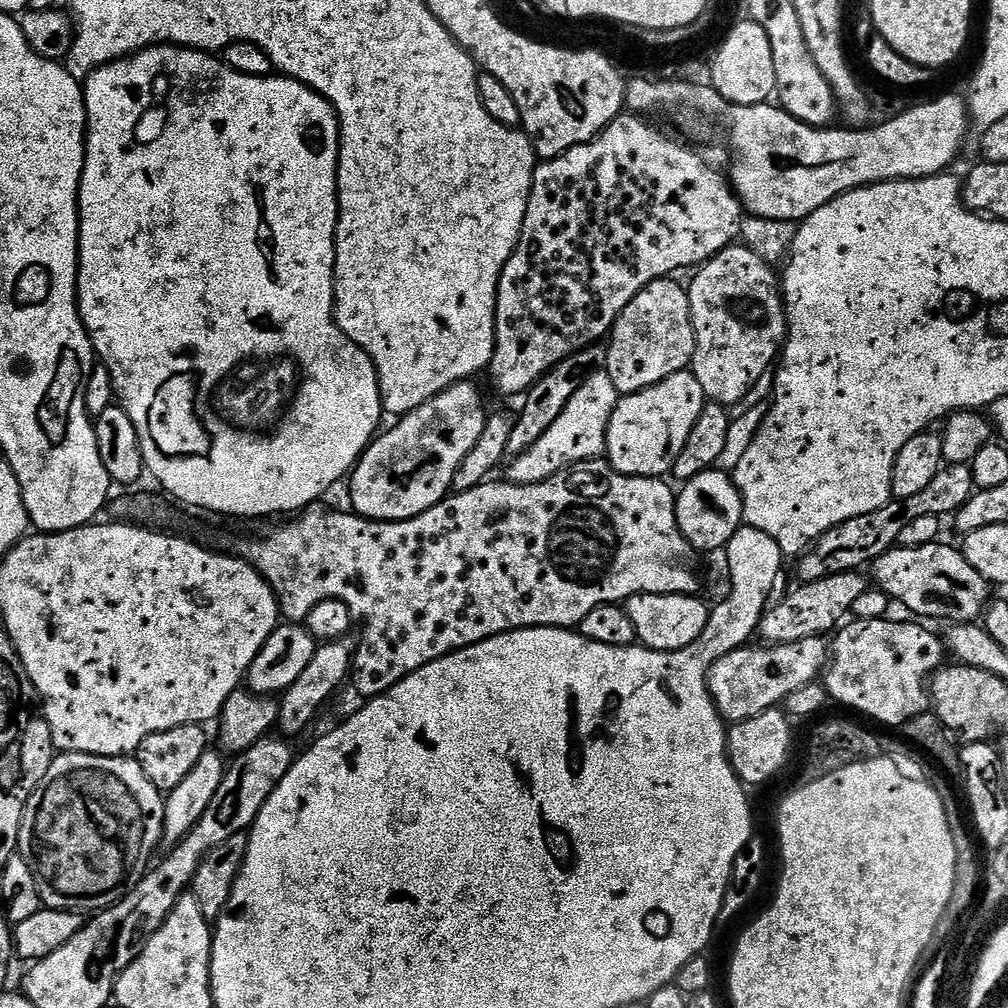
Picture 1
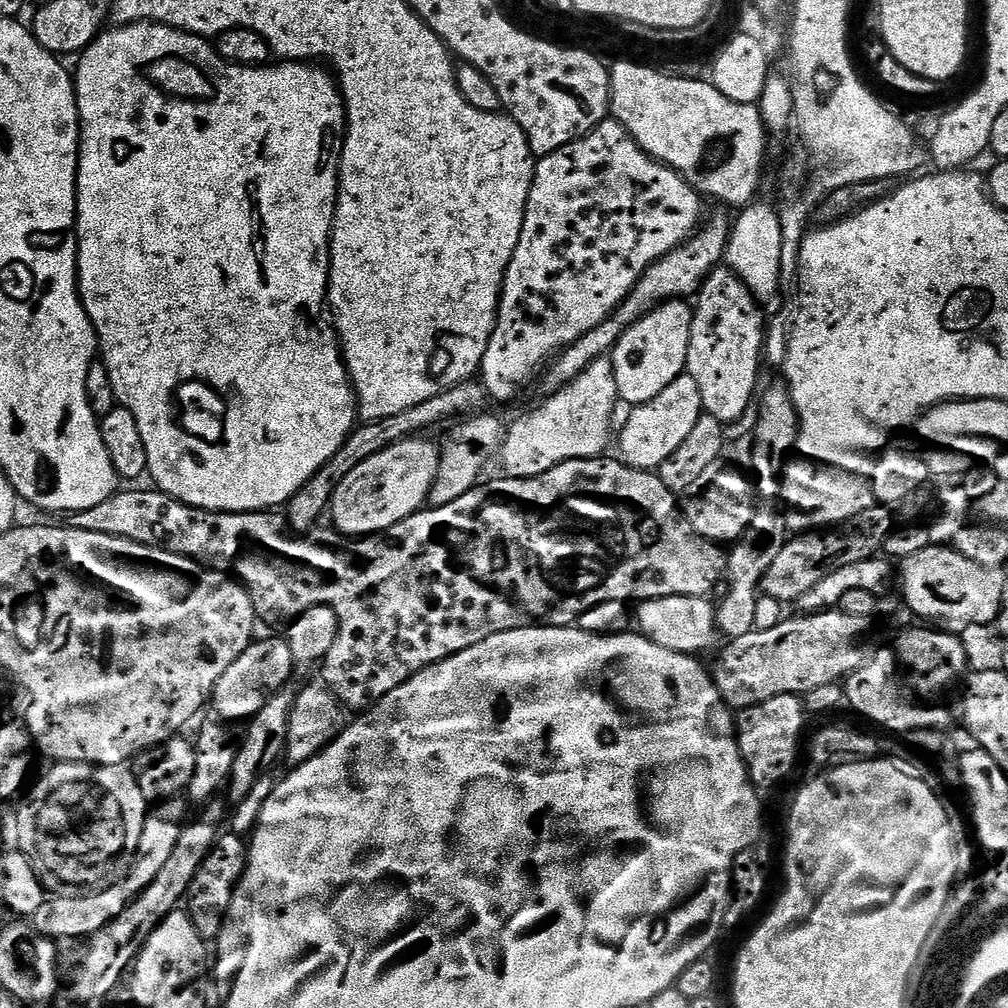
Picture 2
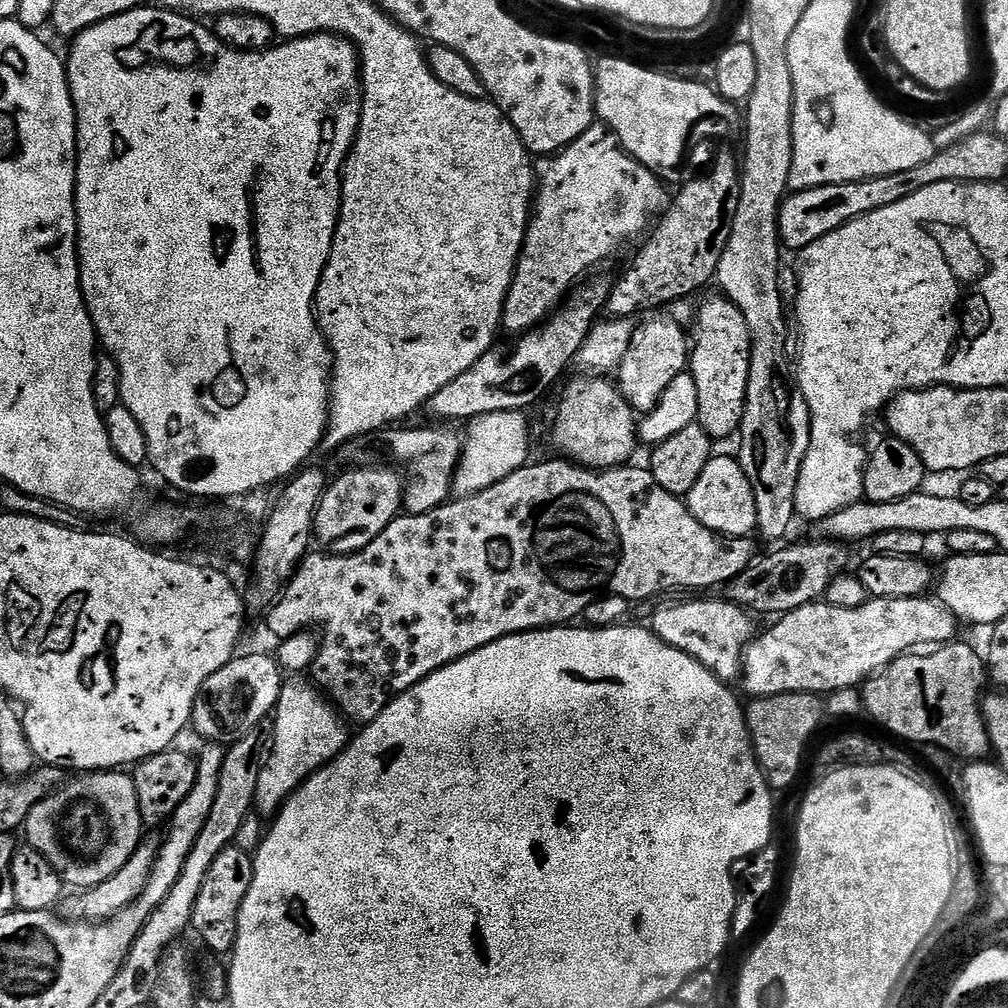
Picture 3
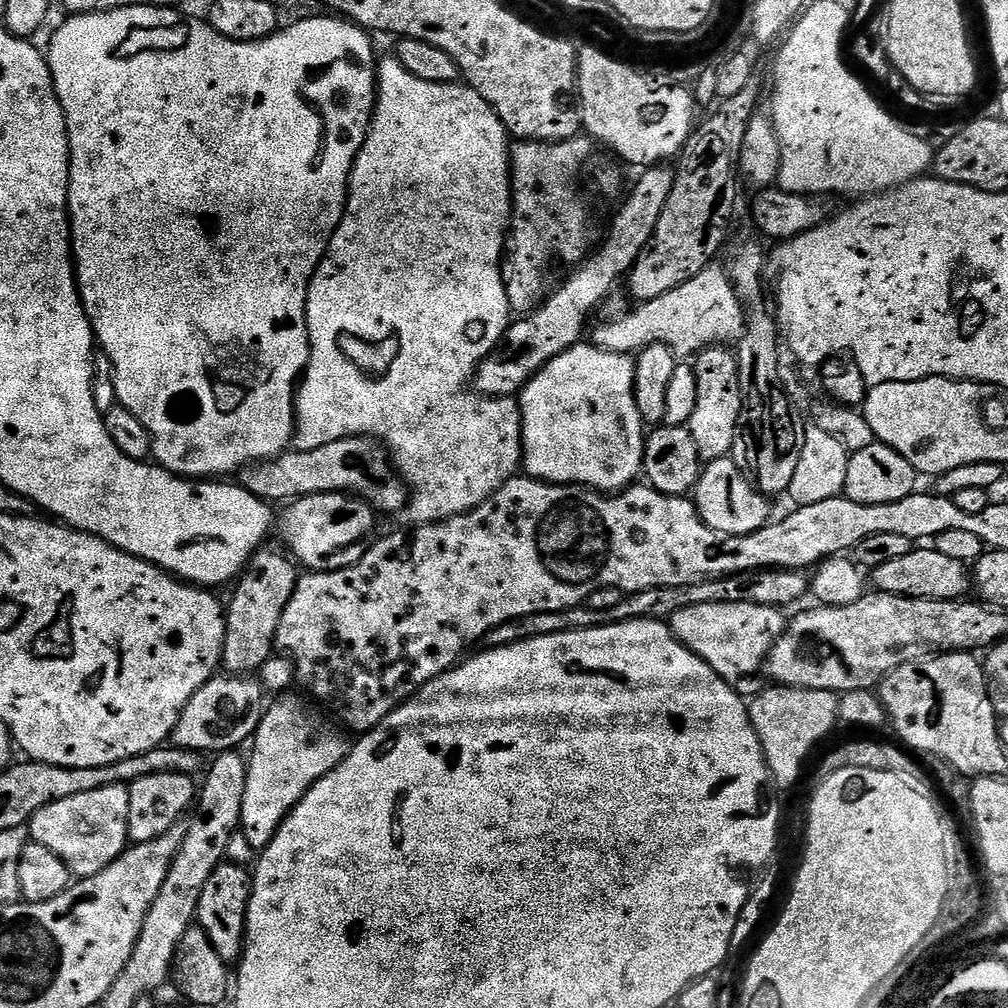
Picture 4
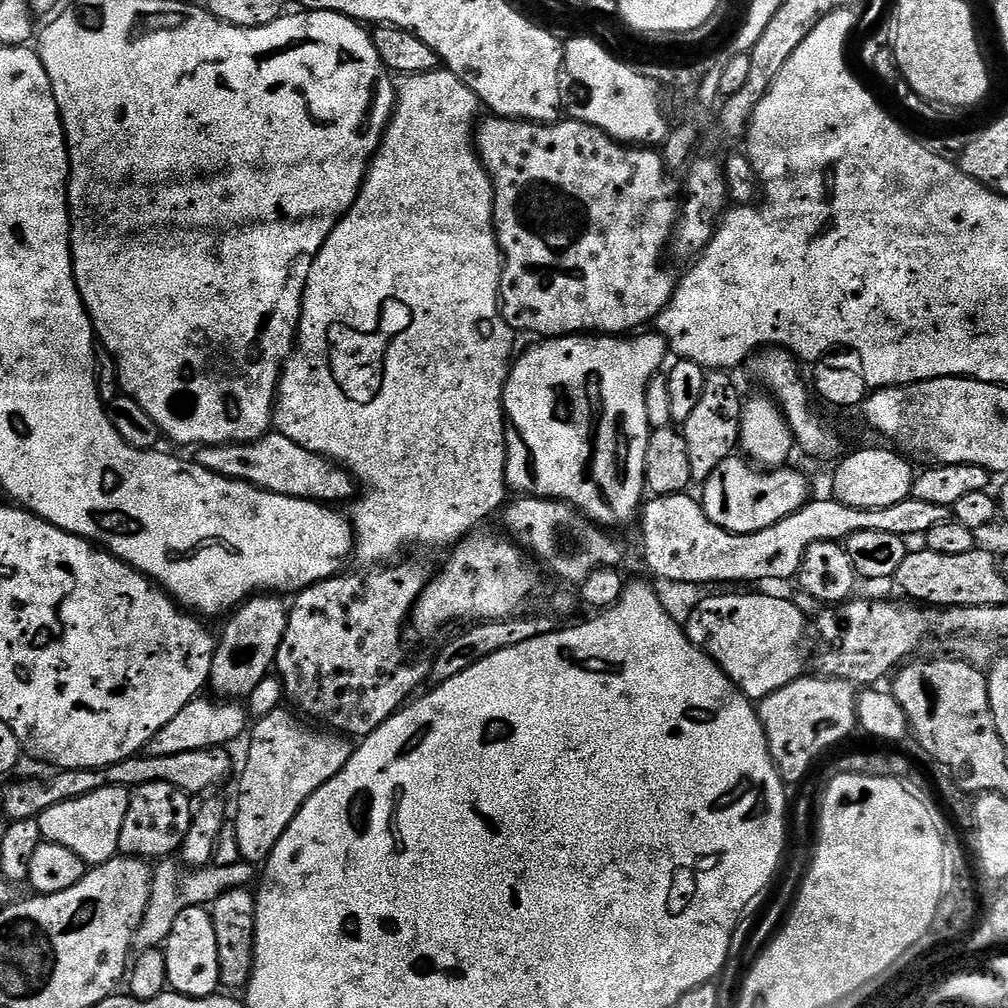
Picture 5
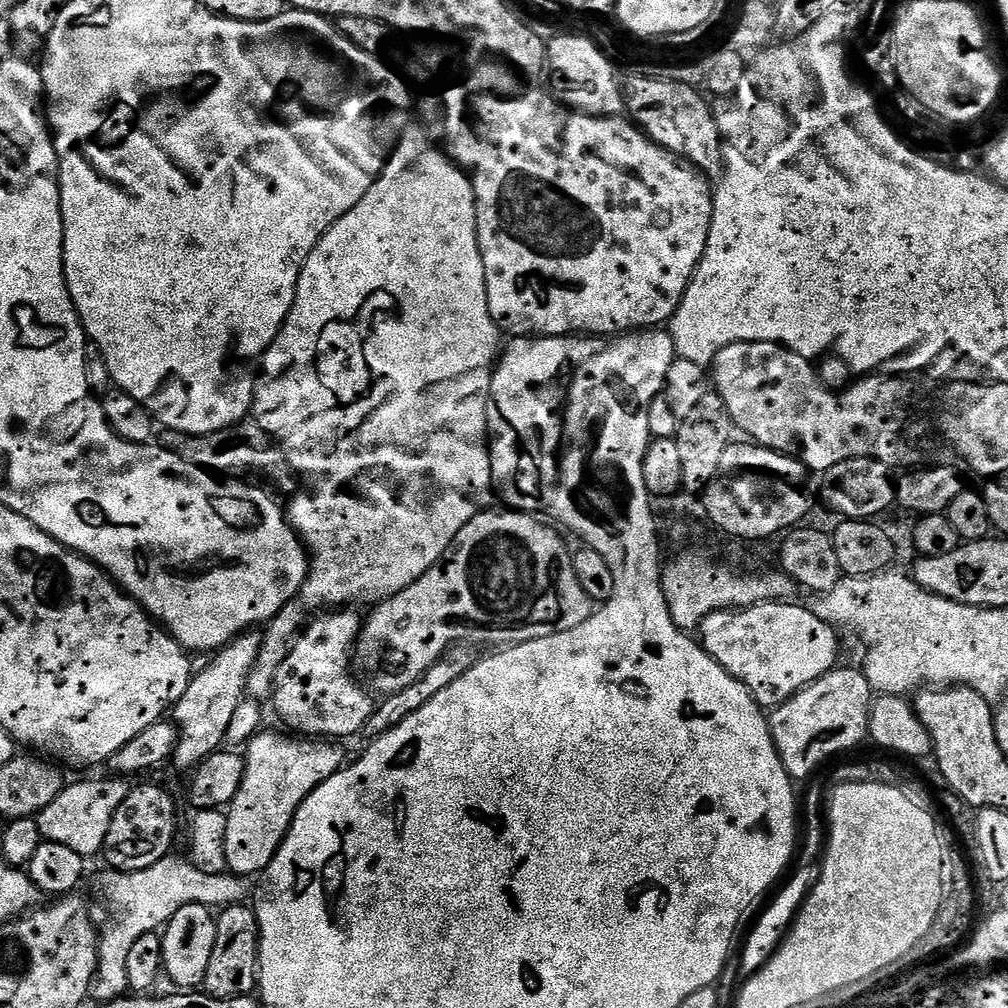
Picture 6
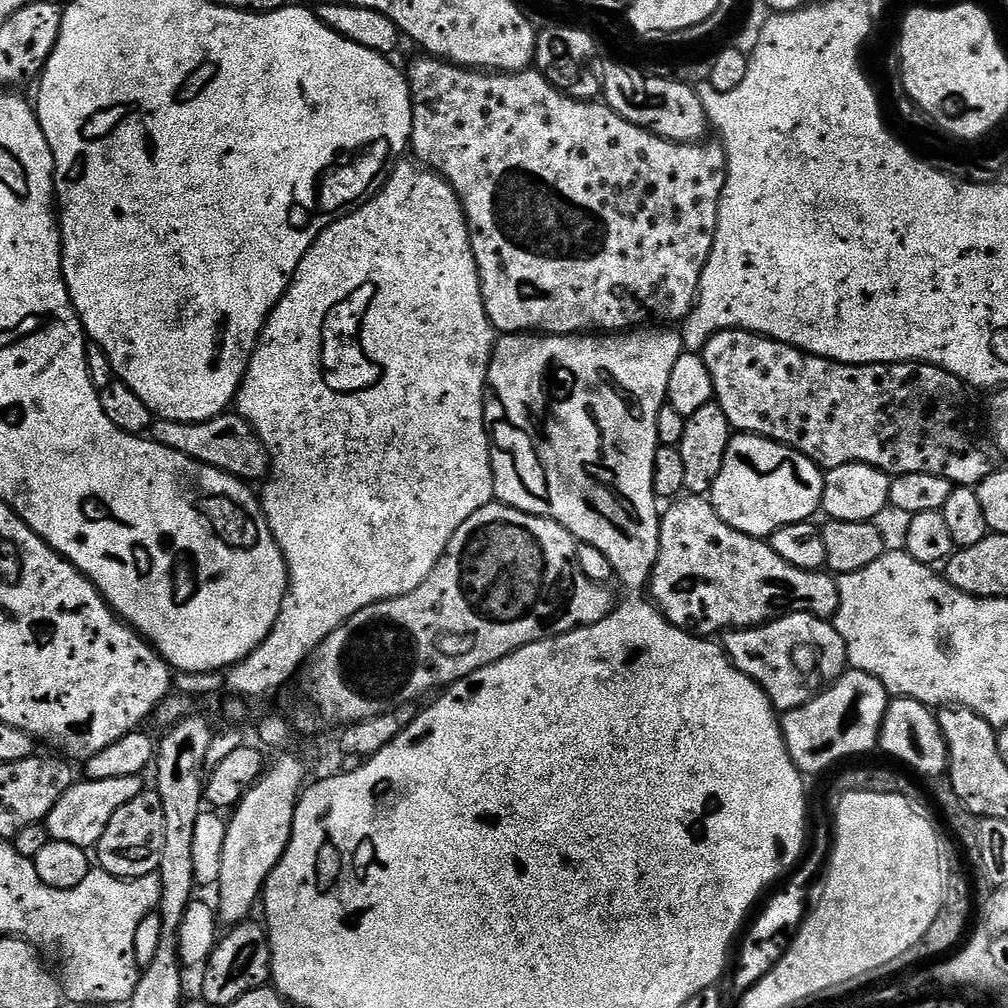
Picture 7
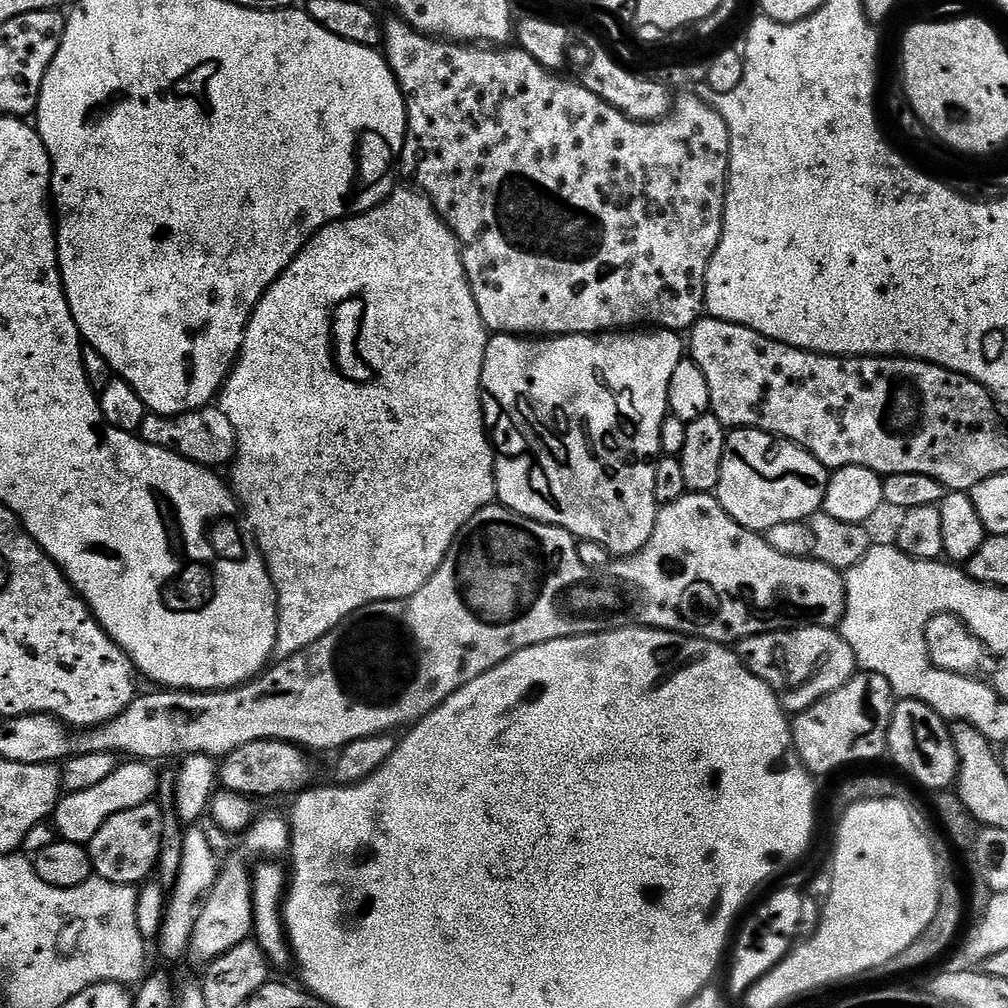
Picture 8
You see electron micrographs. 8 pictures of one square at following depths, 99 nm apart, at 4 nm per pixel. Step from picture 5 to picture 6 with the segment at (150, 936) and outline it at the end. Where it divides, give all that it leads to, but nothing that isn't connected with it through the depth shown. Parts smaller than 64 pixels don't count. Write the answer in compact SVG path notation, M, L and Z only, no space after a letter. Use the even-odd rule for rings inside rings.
M170 854L166 858L162 858L154 866L146 866L146 870L138 870L137 872L112 870L107 874L109 876L105 878L104 884L108 887L108 925L105 928L103 925L102 928L102 939L98 944L100 970L96 975L94 987L90 993L93 1001L96 999L101 1000L101 1002L119 1000L129 991L128 971L130 965L126 961L130 959L130 950L134 946L134 942L138 942L138 938L142 938L142 934L160 932L169 924L172 916L188 903L204 904L211 910L220 910L230 904L245 903L249 899L247 896L250 895L249 897L251 897L254 892L254 884L249 877L238 876L229 871L218 874L204 873L202 869L195 867L191 859L179 860L176 854Z

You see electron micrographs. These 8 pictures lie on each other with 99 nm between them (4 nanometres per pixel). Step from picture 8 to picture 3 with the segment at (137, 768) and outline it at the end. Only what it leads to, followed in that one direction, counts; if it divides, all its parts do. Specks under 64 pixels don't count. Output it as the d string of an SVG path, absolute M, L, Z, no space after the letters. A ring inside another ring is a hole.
M101 770L77 775L75 779L67 788L69 798L80 803L72 808L72 820L76 823L76 852L80 856L72 856L71 850L64 848L63 838L56 833L55 795L47 796L30 810L22 832L28 835L30 847L50 862L65 885L73 884L73 889L83 890L106 882L106 878L118 874L118 870L126 866L134 850L142 843L142 825L134 782L127 771Z

